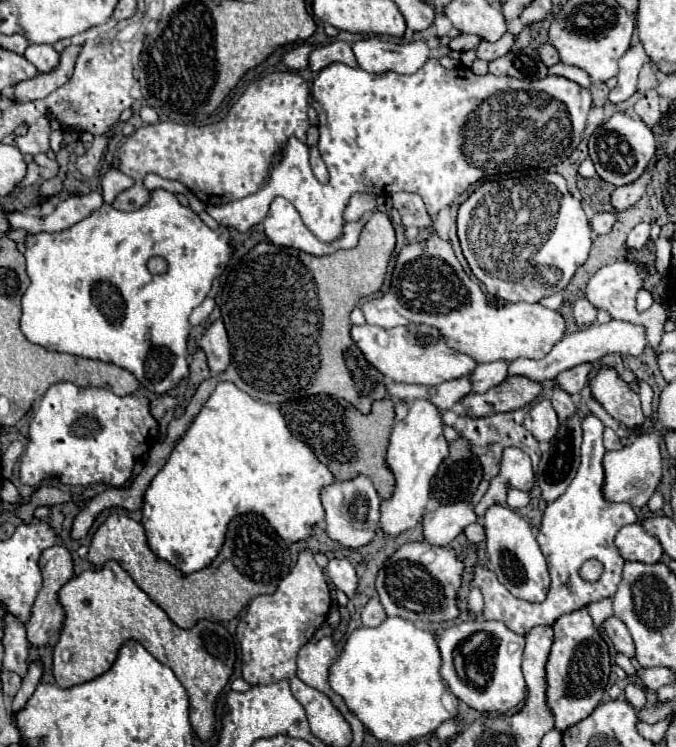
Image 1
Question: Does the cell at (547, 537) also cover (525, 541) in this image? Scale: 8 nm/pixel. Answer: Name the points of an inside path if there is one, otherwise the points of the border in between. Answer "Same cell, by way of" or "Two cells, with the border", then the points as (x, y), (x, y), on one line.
Two cells, with the border (548, 593), (549, 588), (551, 587), (550, 574), (548, 571), (546, 558), (543, 556), (539, 543), (537, 542), (535, 530)

